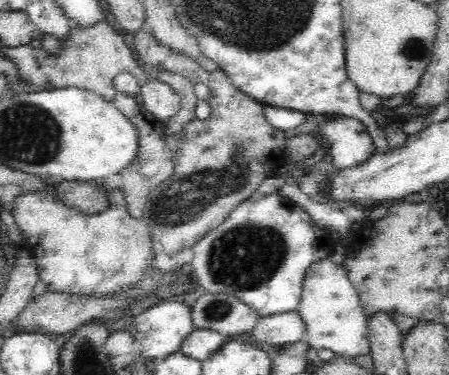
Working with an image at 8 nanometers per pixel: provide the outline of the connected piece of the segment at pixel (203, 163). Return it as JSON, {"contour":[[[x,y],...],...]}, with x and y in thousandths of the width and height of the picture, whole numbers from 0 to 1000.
{"contour":[[[318,64],[292,91],[305,147],[345,179],[345,189],[399,200],[432,224],[454,221],[474,253],[461,269],[465,317],[430,323],[399,355],[370,363],[383,403],[388,459],[327,520],[321,589],[332,605],[339,667],[345,677],[381,683],[430,656],[452,621],[490,600],[517,549],[557,528],[577,488],[608,467],[617,451],[608,435],[610,400],[630,400],[637,365],[633,349],[606,336],[592,315],[590,277],[523,235],[499,189],[483,184],[465,195],[434,163],[372,136],[345,112]]]}

